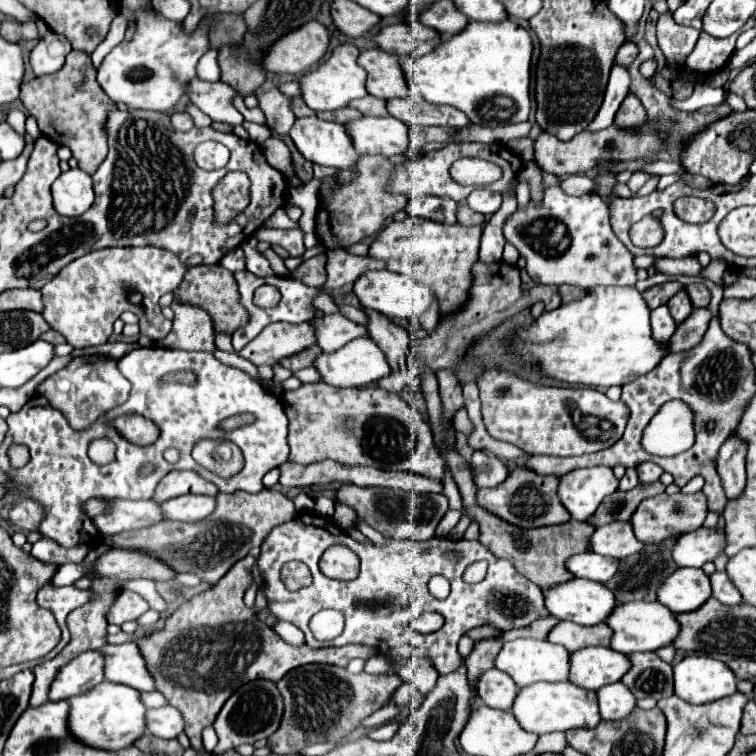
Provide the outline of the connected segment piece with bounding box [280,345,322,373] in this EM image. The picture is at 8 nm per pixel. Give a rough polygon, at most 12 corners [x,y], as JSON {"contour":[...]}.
{"contour":[[318,345],[286,357],[280,365],[290,369],[292,373],[304,367],[312,367],[322,349]]}

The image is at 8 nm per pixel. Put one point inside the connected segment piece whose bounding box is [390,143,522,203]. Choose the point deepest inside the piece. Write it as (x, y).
(430, 175)

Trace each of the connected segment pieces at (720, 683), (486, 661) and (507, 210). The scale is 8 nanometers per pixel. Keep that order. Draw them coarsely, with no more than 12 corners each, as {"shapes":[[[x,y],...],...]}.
{"shapes":[[[702,653],[674,665],[674,693],[696,705],[732,695],[738,679]],[[502,639],[476,643],[466,659],[468,683],[478,705],[476,681],[494,667]],[[504,197],[502,207],[484,225],[480,261],[502,259],[504,221],[516,211],[516,199]]]}

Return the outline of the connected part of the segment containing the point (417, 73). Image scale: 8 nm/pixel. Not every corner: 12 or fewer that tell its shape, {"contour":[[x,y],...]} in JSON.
{"contour":[[470,21],[404,57],[422,97],[498,127],[530,115],[534,43]]}

